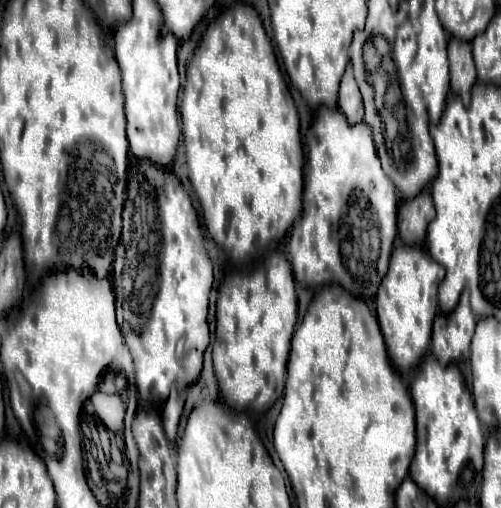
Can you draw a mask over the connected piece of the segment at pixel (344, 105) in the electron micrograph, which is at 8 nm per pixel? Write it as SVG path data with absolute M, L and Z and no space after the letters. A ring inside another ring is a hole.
M347 63L347 71L341 79L341 89L339 89L339 107L345 113L347 121L361 123L365 119L365 107L363 107L363 97L359 93L359 87L353 77L353 65Z

